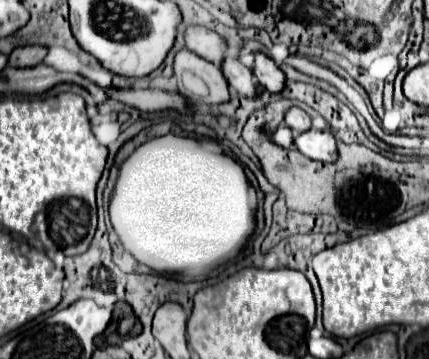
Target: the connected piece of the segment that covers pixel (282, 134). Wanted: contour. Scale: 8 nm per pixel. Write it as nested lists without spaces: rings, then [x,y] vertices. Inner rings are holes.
[[[279,126],[279,130],[273,132],[271,138],[273,138],[273,142],[277,142],[283,148],[289,148],[293,144],[293,132],[287,126]]]

